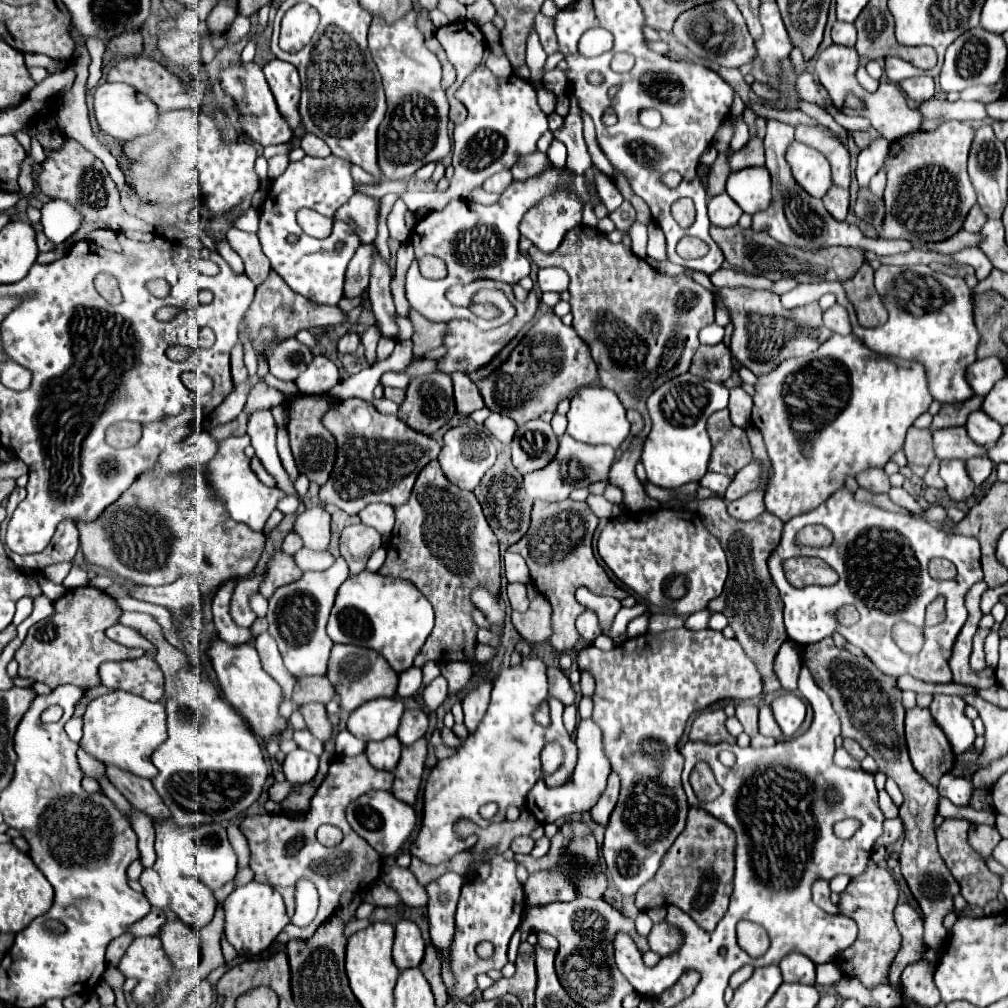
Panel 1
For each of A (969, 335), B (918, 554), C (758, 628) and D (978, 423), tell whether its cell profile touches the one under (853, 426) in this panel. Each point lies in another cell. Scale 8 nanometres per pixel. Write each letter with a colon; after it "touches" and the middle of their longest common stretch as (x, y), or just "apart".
A: touches (898, 357)
B: touches (816, 506)
C: touches (775, 516)
D: apart

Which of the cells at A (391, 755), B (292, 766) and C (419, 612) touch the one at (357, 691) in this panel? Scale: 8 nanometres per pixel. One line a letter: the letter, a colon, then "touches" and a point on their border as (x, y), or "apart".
A: apart
B: apart
C: touches (373, 650)

